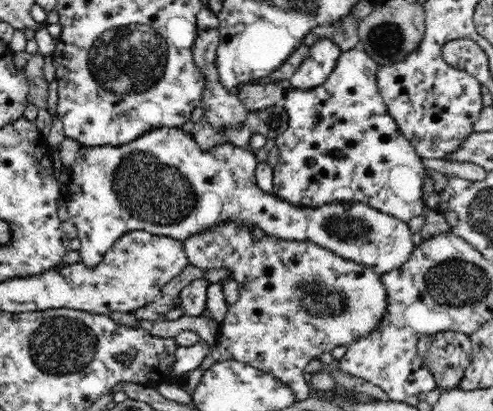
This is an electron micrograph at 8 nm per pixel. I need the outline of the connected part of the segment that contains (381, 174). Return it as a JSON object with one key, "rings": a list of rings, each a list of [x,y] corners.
{"rings":[[[358,46],[342,52],[335,69],[321,85],[313,89],[286,89],[281,103],[288,115],[288,125],[285,133],[275,139],[279,159],[273,168],[273,195],[307,209],[331,202],[359,201],[405,222],[426,214],[426,201],[423,201],[426,167],[387,111],[376,84],[379,68],[379,64]]]}

